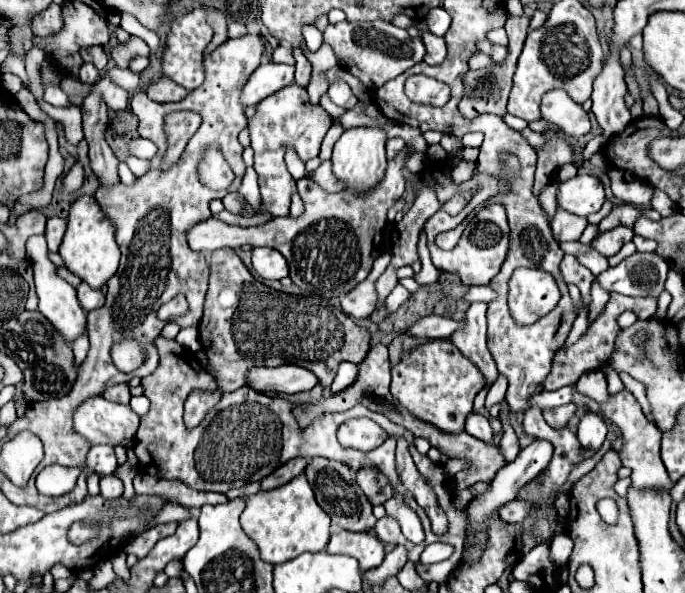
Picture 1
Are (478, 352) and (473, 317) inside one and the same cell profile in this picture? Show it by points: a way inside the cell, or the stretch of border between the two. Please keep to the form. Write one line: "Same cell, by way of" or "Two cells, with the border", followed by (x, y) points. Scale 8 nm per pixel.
Same cell, by way of (473, 336)

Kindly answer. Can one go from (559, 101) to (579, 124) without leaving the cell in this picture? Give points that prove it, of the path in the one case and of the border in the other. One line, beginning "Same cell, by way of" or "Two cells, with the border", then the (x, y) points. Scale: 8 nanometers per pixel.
Same cell, by way of (565, 117)

